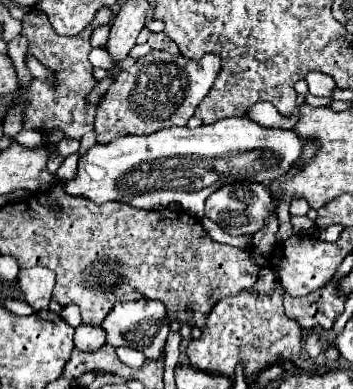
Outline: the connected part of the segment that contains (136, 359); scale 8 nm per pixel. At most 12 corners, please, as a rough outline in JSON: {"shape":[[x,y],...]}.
{"shape":[[129,347],[117,349],[123,363],[139,369],[145,361],[141,353]]}

